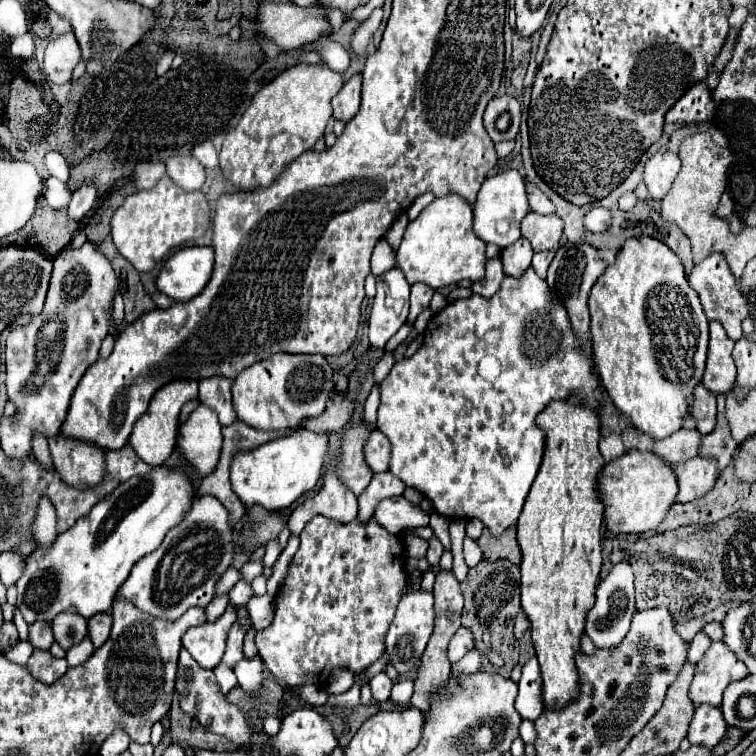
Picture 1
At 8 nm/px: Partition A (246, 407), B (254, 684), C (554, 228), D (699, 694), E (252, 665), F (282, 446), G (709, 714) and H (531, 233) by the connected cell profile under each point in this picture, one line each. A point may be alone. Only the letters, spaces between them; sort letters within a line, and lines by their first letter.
A
B E
C H
D
F
G

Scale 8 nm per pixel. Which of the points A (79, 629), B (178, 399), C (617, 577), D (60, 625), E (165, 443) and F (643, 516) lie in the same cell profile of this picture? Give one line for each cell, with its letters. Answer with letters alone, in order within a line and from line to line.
A D
B E
C
F

